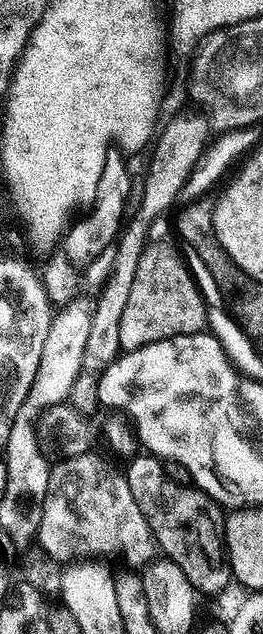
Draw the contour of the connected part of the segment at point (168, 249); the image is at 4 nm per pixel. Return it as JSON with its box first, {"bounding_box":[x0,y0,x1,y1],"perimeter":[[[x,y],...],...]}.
{"bounding_box":[118,241,207,351],"perimeter":[[[149,241],[138,261],[130,296],[123,309],[118,329],[121,351],[137,350],[179,334],[199,334],[205,329],[207,320],[205,295],[192,279],[181,251],[164,242]]]}

